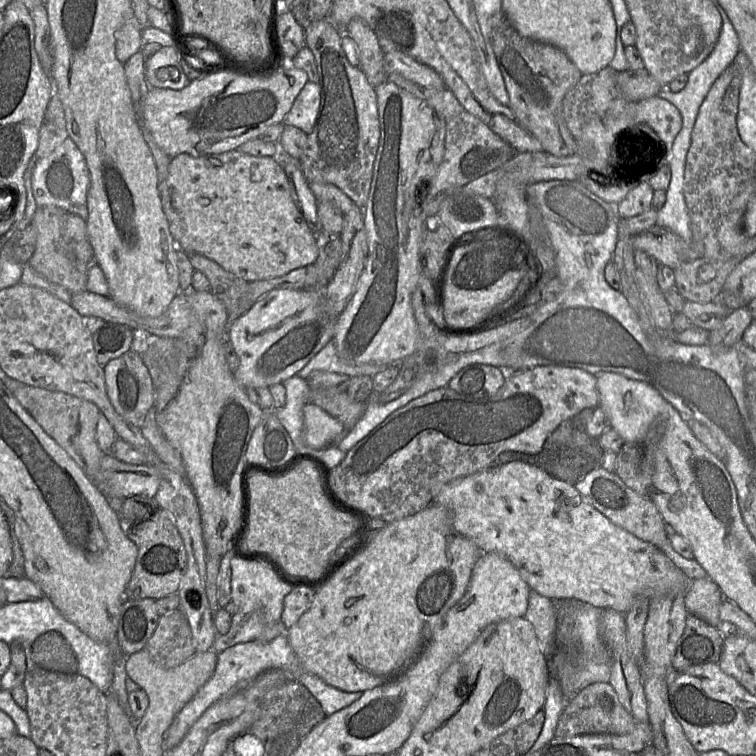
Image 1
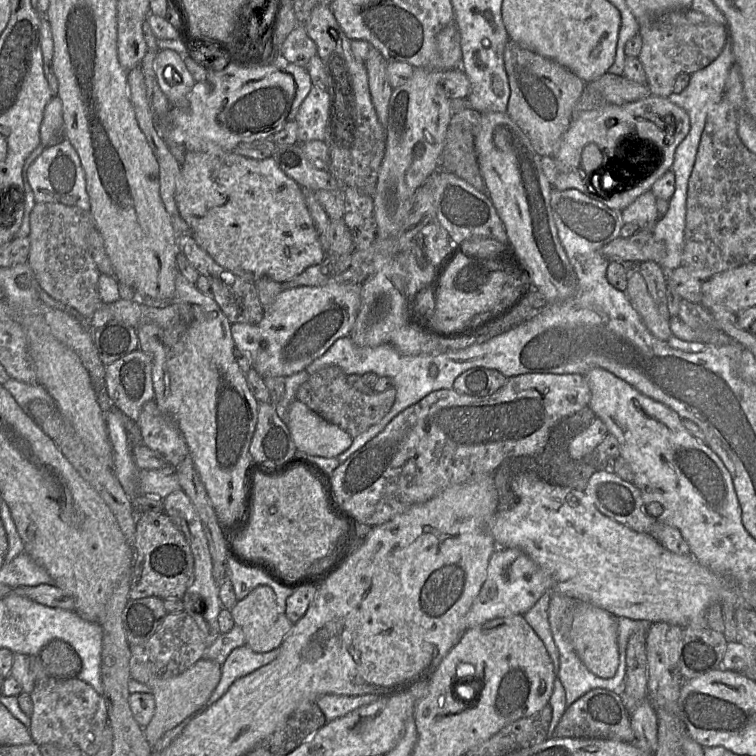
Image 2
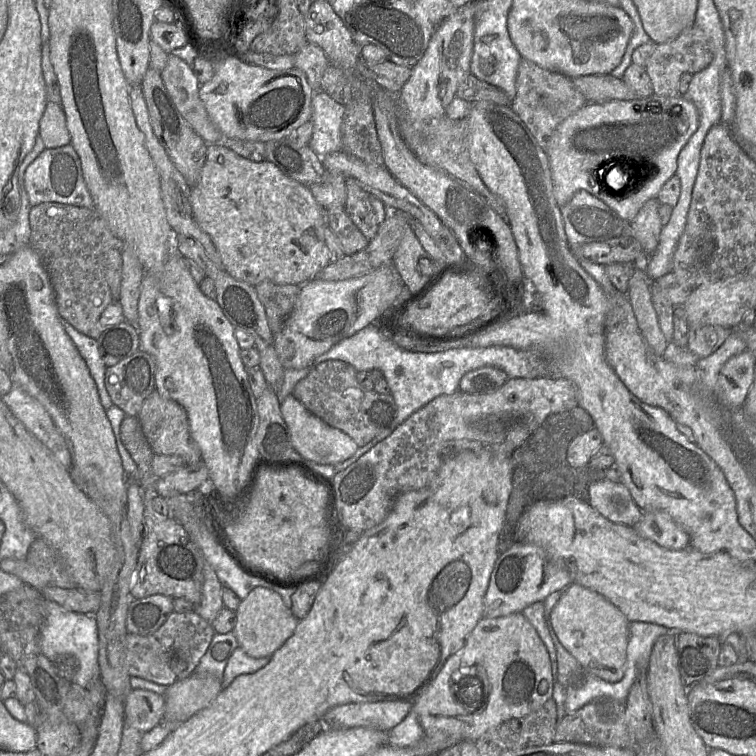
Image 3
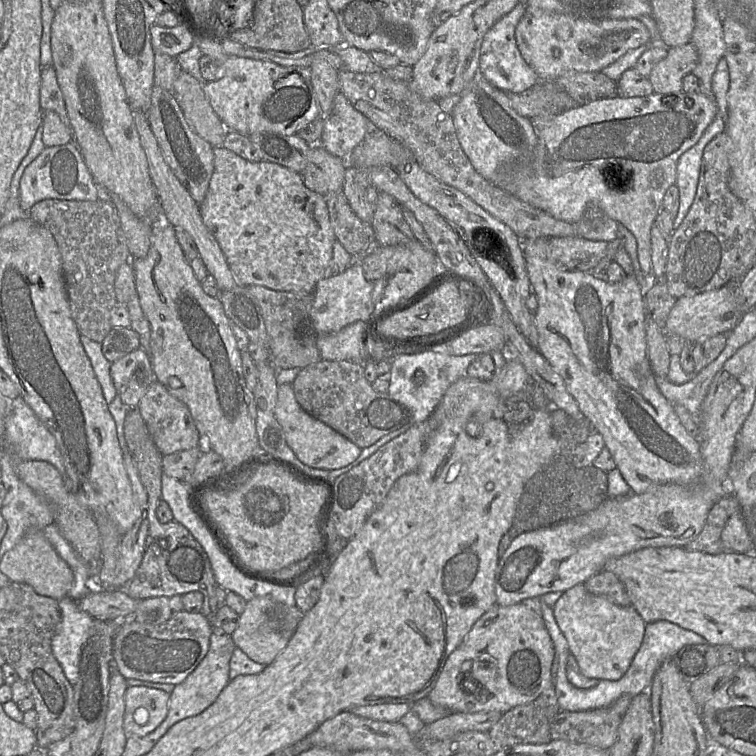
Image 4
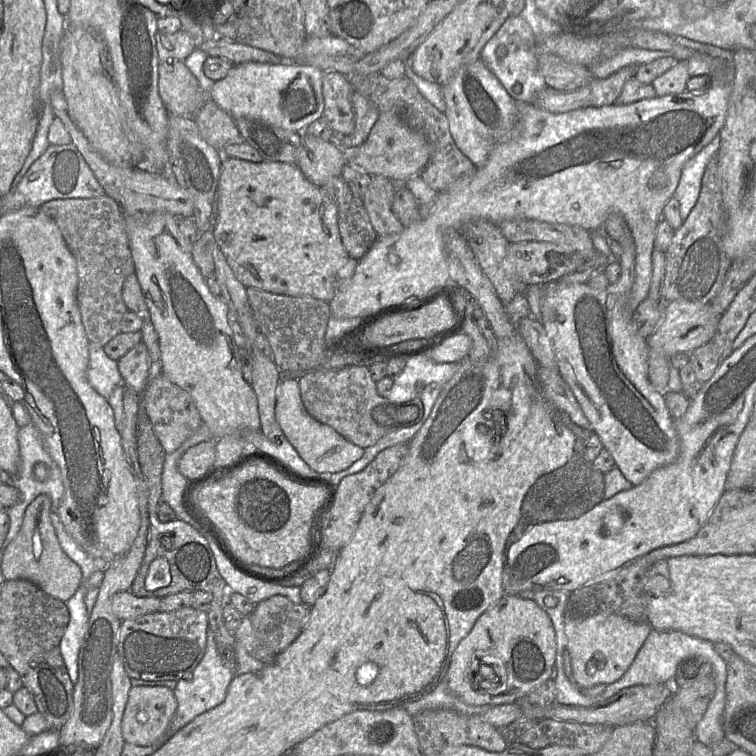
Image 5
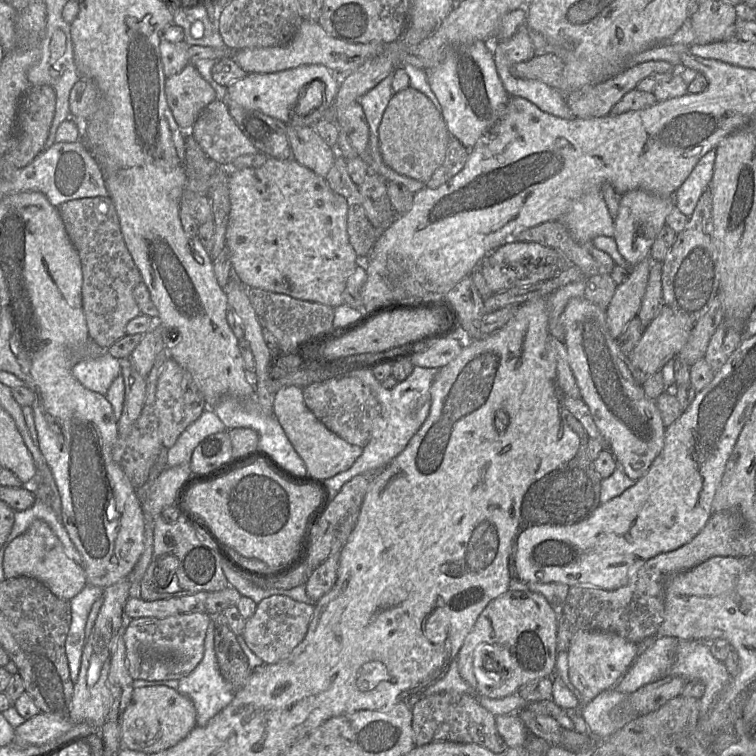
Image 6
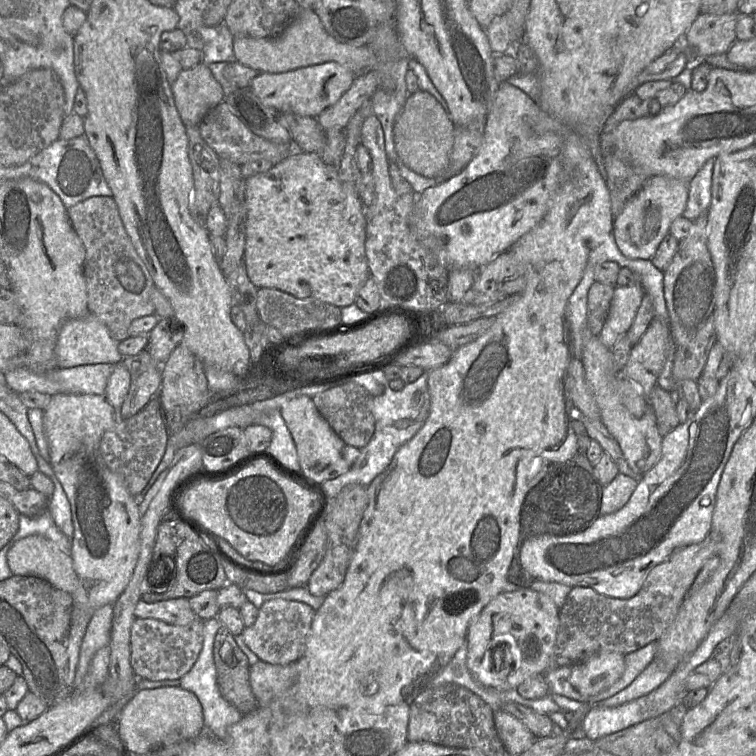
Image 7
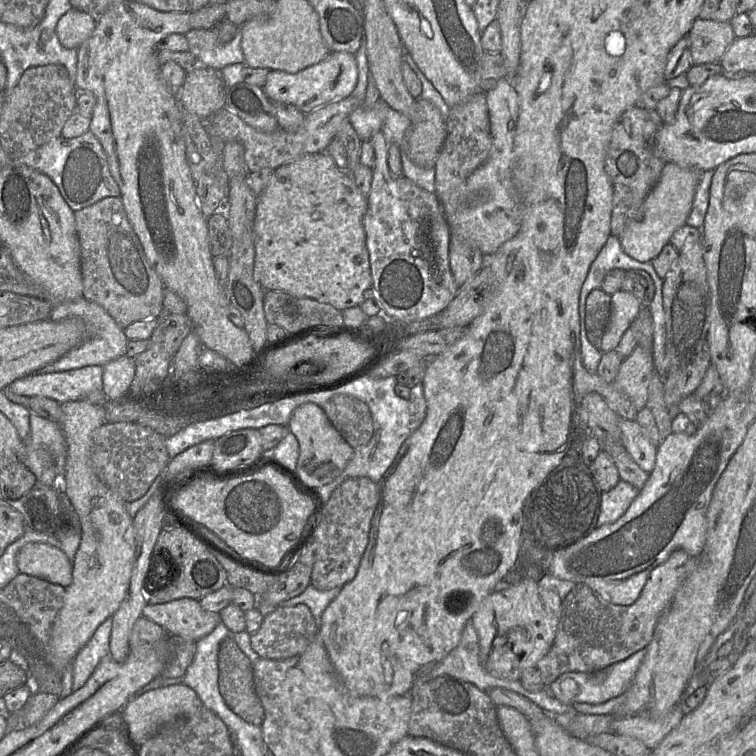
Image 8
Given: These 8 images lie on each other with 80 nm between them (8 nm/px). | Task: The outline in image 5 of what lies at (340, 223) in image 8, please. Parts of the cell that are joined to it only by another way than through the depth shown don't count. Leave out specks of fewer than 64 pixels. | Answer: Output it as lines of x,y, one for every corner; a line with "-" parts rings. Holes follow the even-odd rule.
223,157
221,172
216,191
217,214
214,220
213,234
218,246
224,253
235,276
246,287
256,287
262,290
289,296
311,296
329,302
337,292
337,275
349,258
339,232
338,208
323,188
311,183
302,173
297,164
283,162
254,163
233,157

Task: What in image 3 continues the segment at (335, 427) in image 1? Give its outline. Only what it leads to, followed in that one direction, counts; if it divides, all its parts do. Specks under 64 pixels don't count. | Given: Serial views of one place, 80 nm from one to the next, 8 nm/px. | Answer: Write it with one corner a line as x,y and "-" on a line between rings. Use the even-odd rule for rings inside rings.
293,394
280,403
280,412
287,425
293,449
307,460
335,465
351,457
359,447
349,435
311,413

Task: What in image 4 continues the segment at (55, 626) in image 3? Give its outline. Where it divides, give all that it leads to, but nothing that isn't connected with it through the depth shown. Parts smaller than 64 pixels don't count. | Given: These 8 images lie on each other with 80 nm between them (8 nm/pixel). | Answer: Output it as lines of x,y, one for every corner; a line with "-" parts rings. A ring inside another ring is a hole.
66,596
58,600
61,611
61,621
51,641
52,653
61,665
65,676
71,685
75,685
79,679
79,665
84,644
90,636
94,618
83,611
75,600

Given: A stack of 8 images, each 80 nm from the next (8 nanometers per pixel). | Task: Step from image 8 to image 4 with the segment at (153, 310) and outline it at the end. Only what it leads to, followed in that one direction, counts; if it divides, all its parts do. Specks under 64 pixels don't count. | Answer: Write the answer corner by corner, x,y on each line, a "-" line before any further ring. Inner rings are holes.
45,199
31,207
28,217
48,229
57,243
72,318
80,334
102,343
113,328
111,312
118,304
114,288
117,271
122,264
131,262
116,208
103,199

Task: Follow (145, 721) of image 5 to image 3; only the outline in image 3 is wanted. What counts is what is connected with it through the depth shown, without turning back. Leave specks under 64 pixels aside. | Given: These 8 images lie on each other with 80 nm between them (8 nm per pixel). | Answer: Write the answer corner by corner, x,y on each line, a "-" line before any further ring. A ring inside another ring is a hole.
132,689
125,699
124,722
146,733
163,719
165,699
150,690

